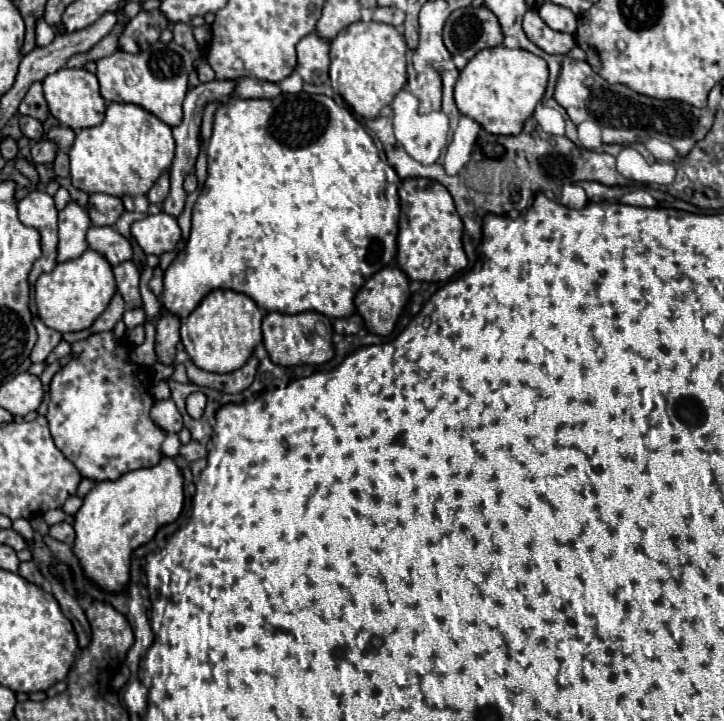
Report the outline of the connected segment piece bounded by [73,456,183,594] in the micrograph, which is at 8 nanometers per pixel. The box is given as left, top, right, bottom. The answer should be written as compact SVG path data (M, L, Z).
M163 456L153 468L127 472L115 482L97 482L85 496L73 524L73 554L77 556L85 578L105 592L125 592L129 584L129 562L133 550L153 540L161 526L177 520L181 508L183 476L175 462L167 456Z

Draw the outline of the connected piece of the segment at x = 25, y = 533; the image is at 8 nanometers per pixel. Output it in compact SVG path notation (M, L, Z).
M25 518L13 520L13 530L15 530L15 532L19 532L27 542L31 542L31 540L33 540L33 528L31 528L29 520L25 520Z

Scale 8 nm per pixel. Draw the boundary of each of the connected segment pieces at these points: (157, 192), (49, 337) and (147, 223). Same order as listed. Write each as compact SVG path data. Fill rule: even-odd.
M165 170L159 176L159 180L153 184L153 188L147 194L147 200L151 204L157 204L159 206L159 204L163 204L163 200L167 198L167 194L169 194L169 170Z
M33 316L33 324L37 328L39 338L37 338L37 344L31 352L31 362L45 362L49 352L61 342L61 334L57 330L51 330L45 324L41 324L41 320L37 316Z
M159 212L155 216L149 214L143 220L133 222L131 234L135 236L137 244L145 254L155 254L155 256L173 252L177 242L181 240L181 230L177 226L177 220L165 212Z

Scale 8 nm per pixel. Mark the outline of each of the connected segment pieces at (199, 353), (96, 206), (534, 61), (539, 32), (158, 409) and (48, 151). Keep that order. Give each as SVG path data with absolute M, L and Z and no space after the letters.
M213 290L181 322L181 342L185 346L185 352L189 354L189 358L193 360L193 364L197 368L207 370L207 372L217 372L217 374L235 372L249 360L249 356L253 354L253 348L257 344L261 344L261 318L263 318L261 310L249 296L245 296L241 292L233 292L233 290Z
M91 194L85 208L93 226L113 226L123 214L121 198L109 194Z
M495 46L477 52L459 72L455 104L463 116L473 118L489 134L519 134L547 88L547 62L527 50Z
M527 10L523 18L523 32L535 46L545 50L547 54L567 54L575 46L575 38L571 34L551 30L541 20L537 10Z
M157 400L155 406L153 406L151 416L169 434L177 434L183 428L183 418L181 418L173 400L163 400L163 402Z
M39 140L33 150L31 150L31 162L33 164L45 164L45 162L53 162L55 158L55 144L49 142L49 140Z

